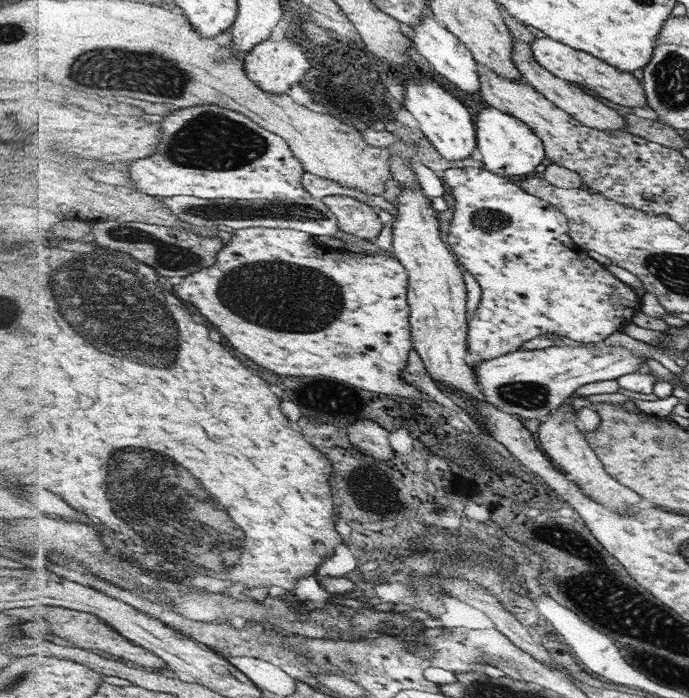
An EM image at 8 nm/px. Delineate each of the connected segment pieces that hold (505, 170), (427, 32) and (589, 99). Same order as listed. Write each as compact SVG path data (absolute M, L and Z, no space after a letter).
M492 106L478 112L478 158L483 170L496 173L500 177L518 178L534 172L545 159L545 148L542 140L524 124L524 121L504 114Z
M422 16L420 24L406 26L405 30L410 33L418 54L422 54L434 66L436 74L441 74L446 80L453 82L458 89L464 90L468 94L480 92L478 62L476 62L472 53L466 48L466 45L462 44L460 39L454 36L434 16Z
M516 38L514 40L513 60L517 63L517 67L522 73L522 78L530 86L536 89L536 92L542 94L550 102L554 103L558 108L565 110L570 116L578 122L590 128L598 130L622 130L626 128L626 119L620 115L616 110L604 105L592 95L588 95L579 87L573 86L570 81L562 80L561 77L554 76L553 73L540 64L533 54L531 44L520 41Z

